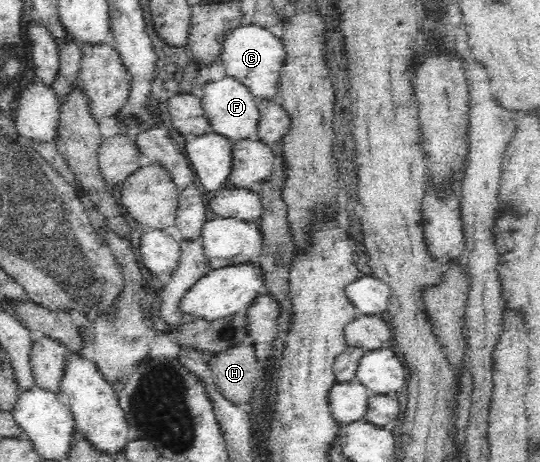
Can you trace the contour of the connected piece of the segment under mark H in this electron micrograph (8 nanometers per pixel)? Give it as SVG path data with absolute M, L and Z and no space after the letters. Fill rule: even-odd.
M240 344L238 346L212 354L207 366L213 374L213 384L216 385L218 393L234 403L236 406L246 407L253 398L255 387L260 382L258 376L258 358L252 344Z

